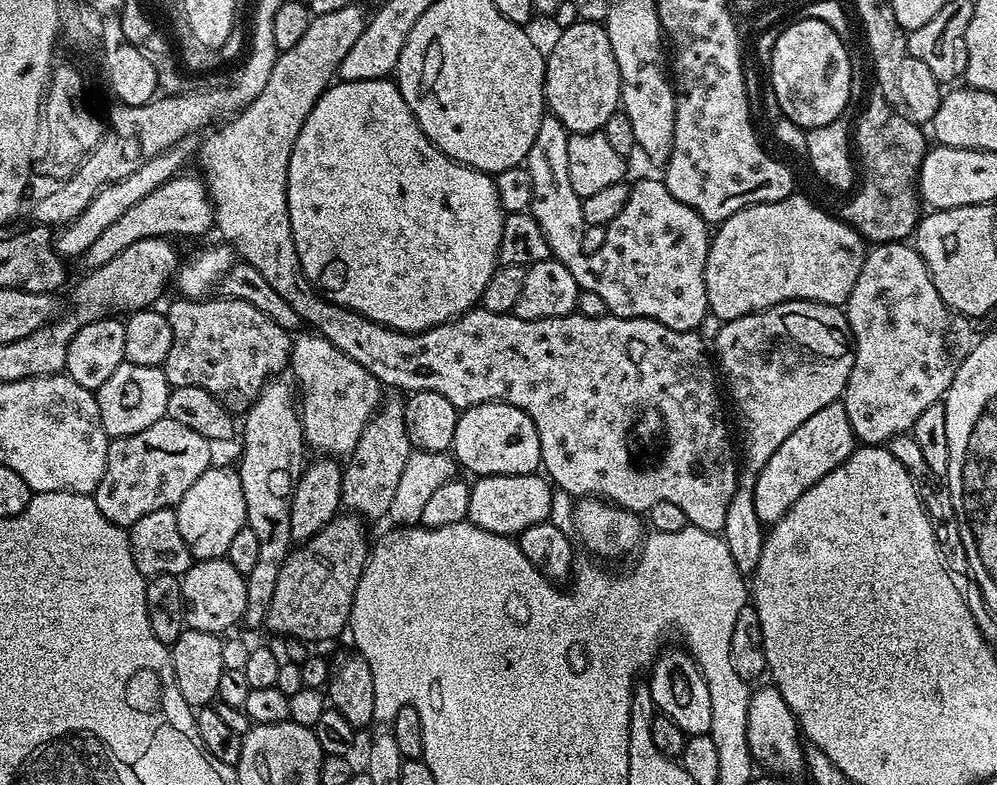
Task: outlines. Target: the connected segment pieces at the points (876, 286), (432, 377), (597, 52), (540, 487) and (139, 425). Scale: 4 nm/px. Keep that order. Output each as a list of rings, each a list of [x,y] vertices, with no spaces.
[[[908,242],[877,244],[867,249],[862,274],[858,274],[846,305],[846,315],[856,353],[842,403],[857,441],[864,446],[884,446],[895,436],[911,433],[918,414],[926,406],[941,403],[948,395],[954,374],[958,374],[972,349],[973,321],[942,302],[942,294],[934,290],[926,262]]]
[[[349,2],[346,6],[342,6],[342,10],[330,10],[330,14],[313,15],[310,26],[306,26],[306,34],[302,34],[302,38],[298,38],[298,42],[294,42],[294,46],[283,49],[277,55],[274,70],[270,70],[270,78],[266,82],[265,88],[262,89],[262,94],[258,94],[258,98],[254,98],[254,102],[250,106],[241,109],[232,119],[223,123],[220,126],[222,128],[217,127],[215,129],[217,132],[213,136],[202,140],[198,148],[198,161],[200,160],[201,168],[199,171],[208,188],[208,196],[212,199],[215,231],[217,233],[220,231],[225,236],[221,237],[231,245],[243,263],[254,266],[254,270],[258,270],[258,274],[262,274],[262,278],[266,278],[266,282],[270,282],[270,286],[274,286],[274,290],[278,290],[278,294],[282,294],[282,298],[294,309],[294,314],[298,314],[300,321],[307,325],[311,331],[329,340],[335,348],[342,350],[342,354],[346,354],[351,360],[358,362],[358,366],[362,366],[362,370],[374,374],[376,381],[385,389],[392,388],[388,390],[399,390],[404,394],[414,392],[442,394],[442,398],[447,398],[458,410],[473,408],[479,404],[489,404],[492,400],[499,400],[502,404],[514,406],[526,413],[530,422],[534,422],[540,435],[541,465],[545,469],[548,467],[547,479],[559,491],[566,492],[573,498],[607,500],[617,504],[619,508],[625,508],[627,512],[637,514],[647,514],[650,506],[655,506],[657,502],[674,502],[674,506],[679,506],[682,514],[686,514],[691,527],[701,528],[707,532],[723,533],[726,526],[726,510],[730,506],[730,498],[734,498],[734,490],[738,483],[738,456],[737,453],[736,456],[732,453],[732,440],[728,437],[728,420],[724,417],[724,408],[720,405],[719,394],[716,393],[718,372],[714,367],[709,345],[697,331],[670,330],[670,326],[662,326],[662,322],[657,320],[626,318],[611,314],[602,318],[586,318],[579,314],[573,314],[558,318],[546,318],[545,320],[523,320],[511,314],[507,316],[494,314],[490,310],[477,306],[454,317],[449,324],[439,324],[425,332],[399,332],[393,328],[382,326],[370,318],[360,316],[354,310],[344,308],[341,304],[335,304],[306,278],[306,274],[298,262],[298,250],[294,246],[294,234],[290,226],[290,210],[288,209],[290,154],[294,150],[294,142],[298,138],[310,110],[314,110],[320,95],[333,83],[334,77],[340,71],[342,58],[346,58],[346,54],[350,54],[350,46],[354,46],[354,42],[358,42],[365,23],[366,15],[364,16],[363,10],[356,5],[356,2]]]
[[[577,19],[575,24],[563,29],[559,35],[553,42],[552,49],[547,49],[544,62],[544,102],[547,111],[556,116],[558,122],[562,122],[569,134],[601,131],[606,126],[606,118],[610,118],[610,114],[614,114],[621,107],[618,61],[614,58],[608,31],[603,24]]]
[[[543,475],[481,476],[473,479],[471,486],[467,521],[482,530],[516,538],[526,526],[534,526],[552,515],[554,488]]]
[[[124,363],[102,382],[100,388],[95,389],[94,395],[98,402],[98,414],[102,418],[102,426],[109,438],[138,434],[138,430],[146,430],[146,426],[154,426],[154,422],[165,419],[168,415],[168,393],[170,385],[163,367],[138,366],[137,364]]]

